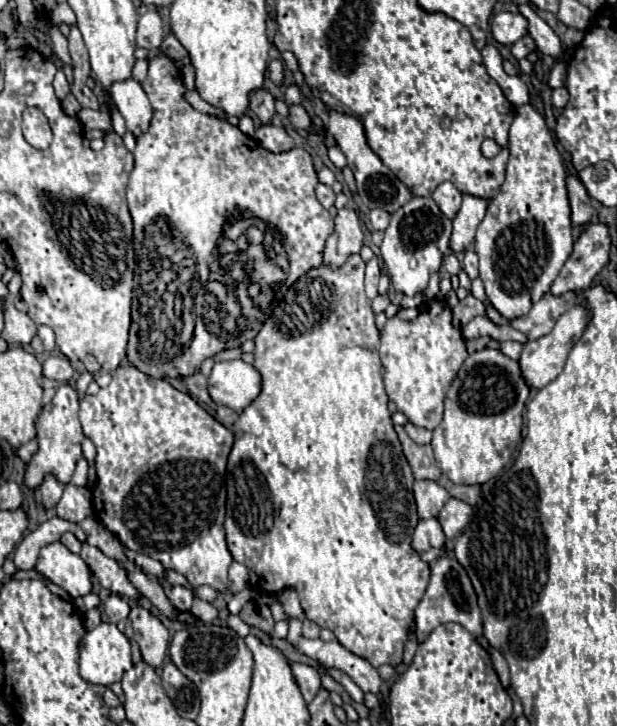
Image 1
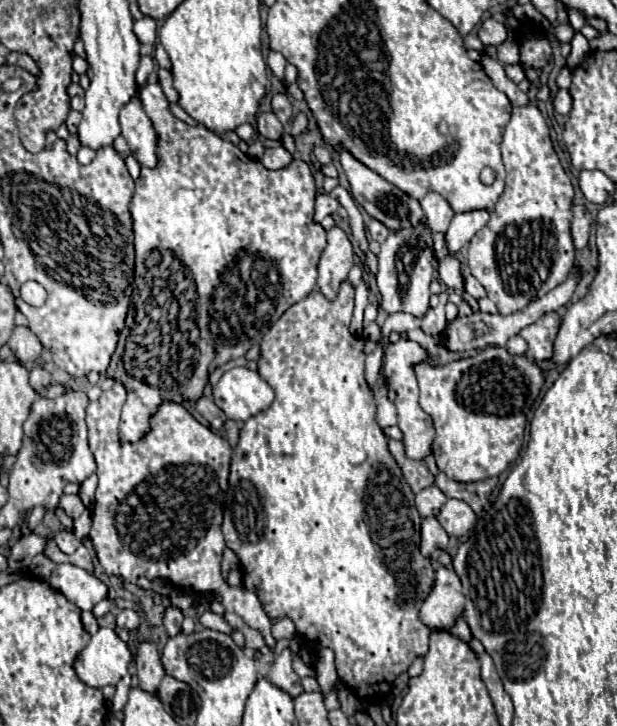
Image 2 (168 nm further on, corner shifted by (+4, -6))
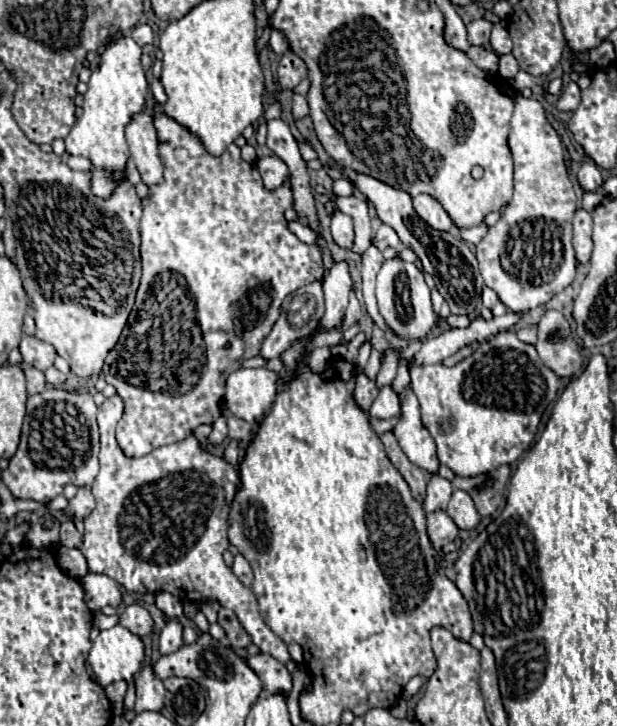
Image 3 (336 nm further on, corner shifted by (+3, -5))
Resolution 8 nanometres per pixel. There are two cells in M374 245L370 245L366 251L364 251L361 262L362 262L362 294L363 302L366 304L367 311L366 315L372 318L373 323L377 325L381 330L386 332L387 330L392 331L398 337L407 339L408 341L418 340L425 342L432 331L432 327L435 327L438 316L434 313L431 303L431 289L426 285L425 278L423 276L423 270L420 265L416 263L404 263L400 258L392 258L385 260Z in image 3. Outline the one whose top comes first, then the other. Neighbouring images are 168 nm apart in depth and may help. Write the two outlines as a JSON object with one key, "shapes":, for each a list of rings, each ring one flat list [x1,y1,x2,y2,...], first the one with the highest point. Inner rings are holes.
{"shapes":[[[370,245,366,251,364,251,361,262,362,262,362,294,363,302,366,304,367,311,366,315,372,318,373,323,377,325,384,332,387,331,386,325,384,324,383,317,377,309,377,298,375,296,375,286,377,280,378,270,382,268,385,258,383,253,379,251,374,245]],[[400,258,384,260,377,273,375,296,378,312,383,317,387,330,408,341,417,339,425,342,438,318,430,300,431,289,424,280,420,265,413,262,404,263]]]}

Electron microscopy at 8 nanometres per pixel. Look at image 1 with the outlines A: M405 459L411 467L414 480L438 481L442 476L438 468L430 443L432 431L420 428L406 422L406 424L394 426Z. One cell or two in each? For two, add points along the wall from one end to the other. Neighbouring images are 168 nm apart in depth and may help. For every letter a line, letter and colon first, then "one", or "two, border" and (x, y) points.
A: two, border (403, 426), (404, 431), (418, 445), (429, 445)

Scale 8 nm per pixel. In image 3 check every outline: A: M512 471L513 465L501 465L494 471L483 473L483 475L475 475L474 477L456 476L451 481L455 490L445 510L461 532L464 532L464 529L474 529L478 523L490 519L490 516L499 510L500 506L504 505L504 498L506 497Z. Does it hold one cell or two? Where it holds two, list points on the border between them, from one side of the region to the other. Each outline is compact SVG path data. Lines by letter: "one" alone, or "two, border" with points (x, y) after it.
A: two, border (455, 489), (463, 490), (473, 500), (475, 509), (482, 520)

